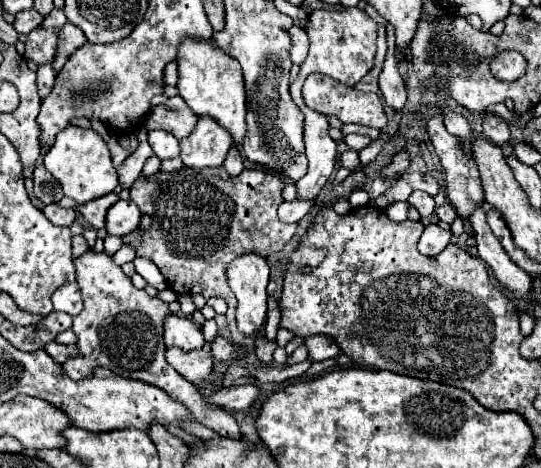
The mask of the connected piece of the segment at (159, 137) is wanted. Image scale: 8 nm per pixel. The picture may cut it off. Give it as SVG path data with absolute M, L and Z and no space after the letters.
M149 131L147 133L147 141L153 149L153 153L159 157L159 159L167 159L167 157L177 157L181 153L179 149L179 141L165 133L165 131Z

